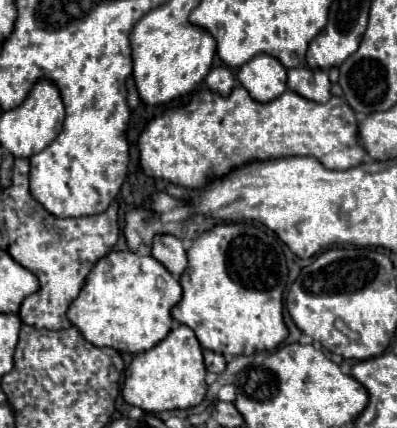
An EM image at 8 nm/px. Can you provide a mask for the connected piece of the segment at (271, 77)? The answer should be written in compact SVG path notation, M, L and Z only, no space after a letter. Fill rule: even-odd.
M260 53L254 59L250 59L248 63L244 63L238 71L238 81L242 87L246 87L250 91L252 99L258 99L260 103L266 103L270 99L276 99L278 95L282 95L282 91L286 91L286 67L272 55Z

